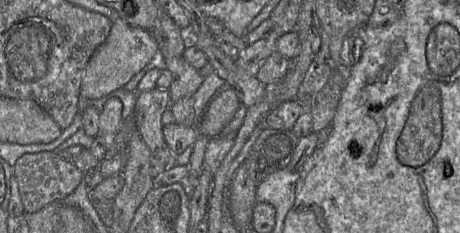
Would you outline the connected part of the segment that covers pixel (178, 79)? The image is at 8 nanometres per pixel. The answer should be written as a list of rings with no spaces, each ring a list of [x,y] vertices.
[[[183,56],[164,59],[161,61],[161,65],[172,74],[172,82],[169,87],[171,103],[193,96],[204,80],[199,71]]]

